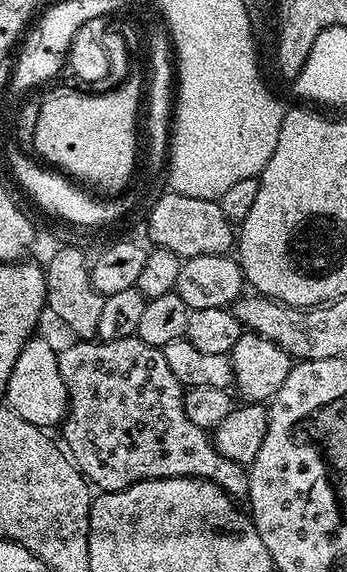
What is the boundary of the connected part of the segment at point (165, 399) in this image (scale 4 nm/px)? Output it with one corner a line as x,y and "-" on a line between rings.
136,335
71,343
75,344
58,353
61,382
67,391
65,415
61,421
62,443
88,484
100,493
120,492
142,480
190,476
196,480
212,480
232,498
246,497
248,469
225,458
215,449
212,437
189,422
189,414
185,414
183,405
185,389
173,370
169,370
162,348
149,346
149,342
141,342

